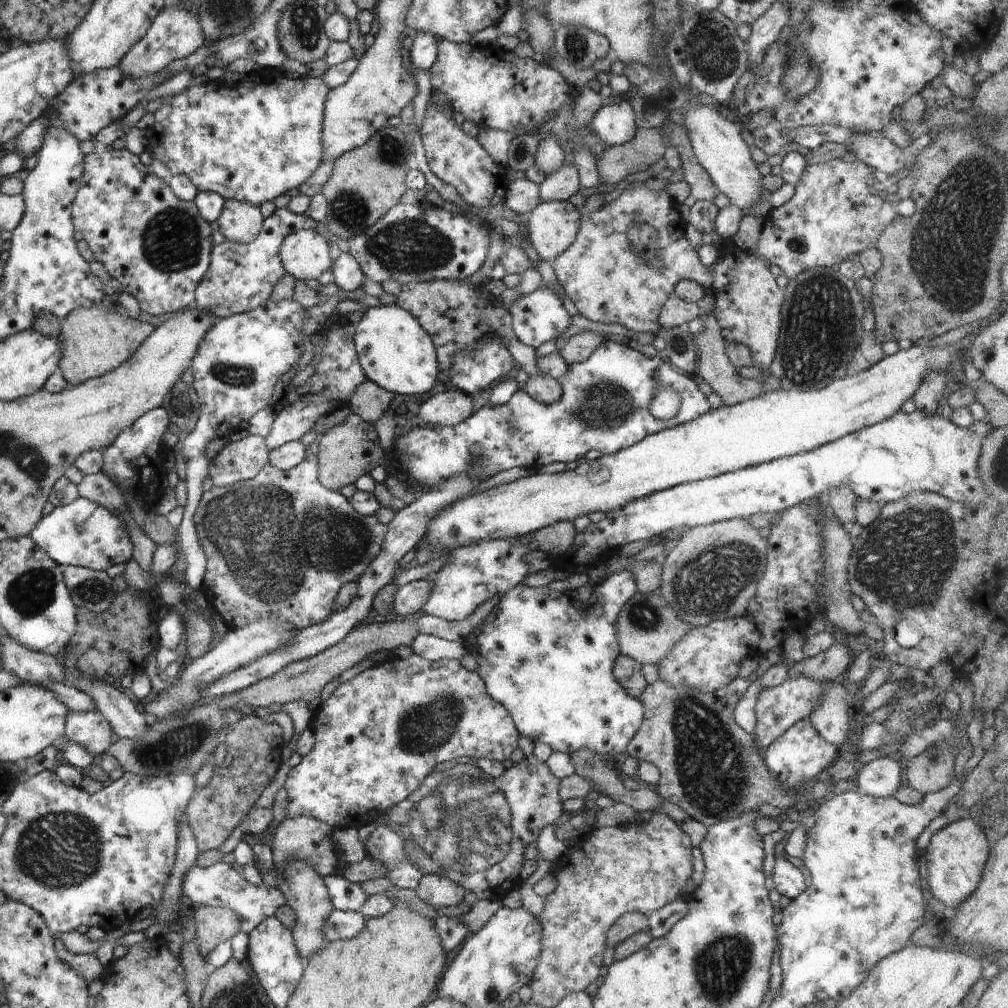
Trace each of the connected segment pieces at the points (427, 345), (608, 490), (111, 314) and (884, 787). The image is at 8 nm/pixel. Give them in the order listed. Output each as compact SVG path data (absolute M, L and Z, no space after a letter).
M396 304L369 308L354 327L355 350L366 379L400 396L423 395L440 384L434 343L408 311Z
M913 343L908 349L900 349L896 354L879 360L854 376L844 376L833 380L820 390L800 390L784 388L763 393L756 398L745 400L736 405L711 409L702 416L684 424L664 429L648 435L640 442L611 455L603 455L595 460L588 460L574 470L560 473L538 473L522 477L514 482L466 496L452 506L441 510L430 522L427 530L429 547L439 548L444 553L468 546L474 542L488 540L508 540L533 534L537 530L555 522L573 521L579 516L588 516L592 512L614 512L624 508L630 502L644 498L649 494L678 486L682 483L712 478L724 473L756 466L779 458L812 451L824 444L834 442L840 437L858 432L863 428L882 422L900 411L902 404L918 390L930 370L947 370L959 356L964 357L960 347L932 346L926 348Z
M103 304L80 306L62 320L64 324L61 325L59 337L63 343L63 357L59 367L72 386L90 380L92 376L102 377L104 372L114 370L118 364L130 360L155 329L155 322L132 320L130 316L122 316L122 310L114 307L108 309Z
M880 757L858 769L853 788L874 798L892 797L904 783L904 765L890 757Z

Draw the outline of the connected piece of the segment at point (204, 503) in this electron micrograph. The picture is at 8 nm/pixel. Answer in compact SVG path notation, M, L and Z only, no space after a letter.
M310 450L307 451L306 458L298 466L286 472L278 470L278 468L268 463L254 478L236 482L232 486L212 487L212 489L204 491L194 513L193 521L198 542L202 545L206 557L206 570L200 590L204 594L209 607L219 613L229 630L248 626L250 622L256 622L256 620L268 620L268 618L274 618L278 622L287 622L296 631L312 624L324 622L337 609L335 598L342 585L356 583L368 566L372 564L374 558L378 556L387 529L386 525L378 521L376 515L362 516L352 508L349 499L340 492L330 490L320 484L318 457Z

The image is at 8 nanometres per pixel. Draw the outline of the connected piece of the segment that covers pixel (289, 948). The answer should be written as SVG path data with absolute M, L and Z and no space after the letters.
M274 915L263 920L252 932L249 932L247 965L252 968L262 988L268 993L278 992L278 1004L284 1004L284 992L286 1000L294 992L300 982L305 969L305 960L298 954L294 944L293 934Z

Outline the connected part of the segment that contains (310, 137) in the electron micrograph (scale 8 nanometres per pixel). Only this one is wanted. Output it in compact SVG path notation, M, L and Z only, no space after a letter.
M282 70L258 72L251 76L251 88L239 82L228 86L222 81L202 79L177 96L168 96L162 108L154 112L154 122L145 129L145 150L160 160L176 176L184 174L198 192L214 192L227 201L246 201L259 206L304 184L323 162L323 120L327 94L326 82L320 77L288 77Z

